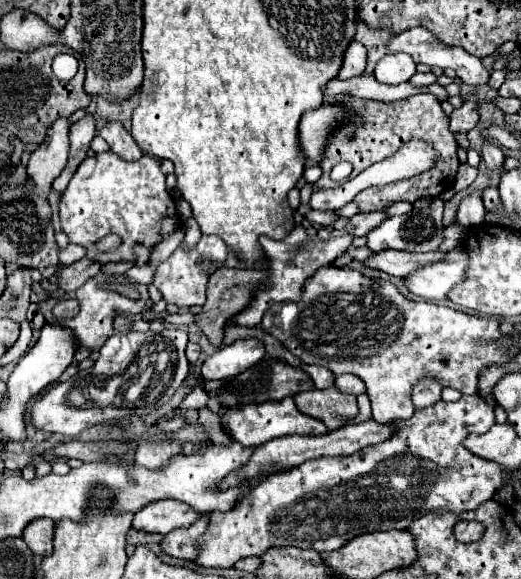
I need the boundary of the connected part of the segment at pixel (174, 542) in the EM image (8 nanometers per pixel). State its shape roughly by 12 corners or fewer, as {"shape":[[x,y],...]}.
{"shape":[[208,515],[190,529],[174,529],[160,543],[176,559],[194,559],[194,539],[208,527]]}

